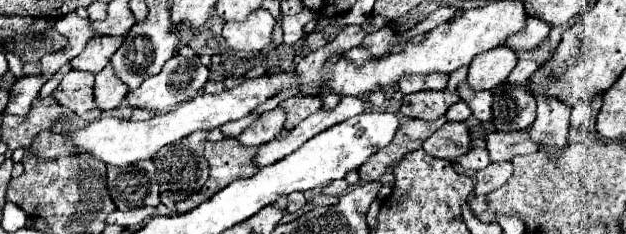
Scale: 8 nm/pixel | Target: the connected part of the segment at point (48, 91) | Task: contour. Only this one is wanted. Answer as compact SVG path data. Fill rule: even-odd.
M70 63L65 64L62 68L56 72L55 75L51 79L49 79L41 88L39 92L39 96L41 98L45 98L53 93L53 91L57 88L60 80L62 80L64 74L71 70Z

